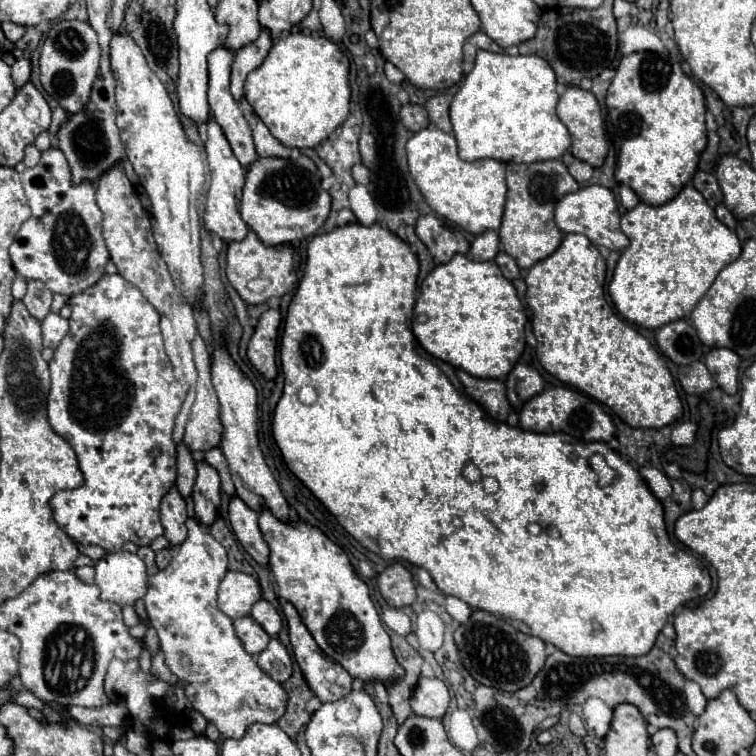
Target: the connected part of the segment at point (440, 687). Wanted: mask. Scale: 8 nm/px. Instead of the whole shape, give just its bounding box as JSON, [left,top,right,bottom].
[410,677,450,719]

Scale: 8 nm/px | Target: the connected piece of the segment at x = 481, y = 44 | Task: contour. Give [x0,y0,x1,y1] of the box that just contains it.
[464,31,504,63]

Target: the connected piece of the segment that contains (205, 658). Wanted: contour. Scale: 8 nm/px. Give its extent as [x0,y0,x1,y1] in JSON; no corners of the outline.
[144,517,288,739]

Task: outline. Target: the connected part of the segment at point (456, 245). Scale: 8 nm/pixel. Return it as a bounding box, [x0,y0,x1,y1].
[416,215,470,265]

